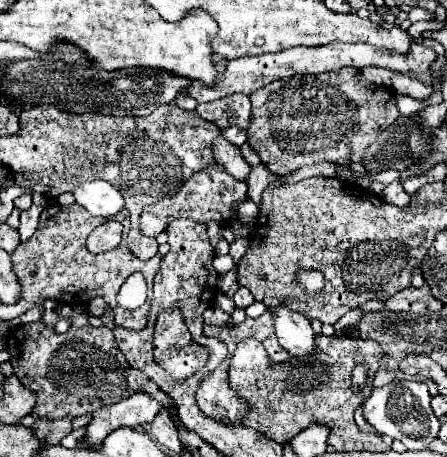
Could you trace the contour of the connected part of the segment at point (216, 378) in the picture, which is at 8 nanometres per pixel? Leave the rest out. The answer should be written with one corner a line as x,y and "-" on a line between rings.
225,359
215,371
211,371
197,389
197,405
205,417
225,421
225,425
241,425
241,417
249,411
249,403
241,401
229,385
229,361

